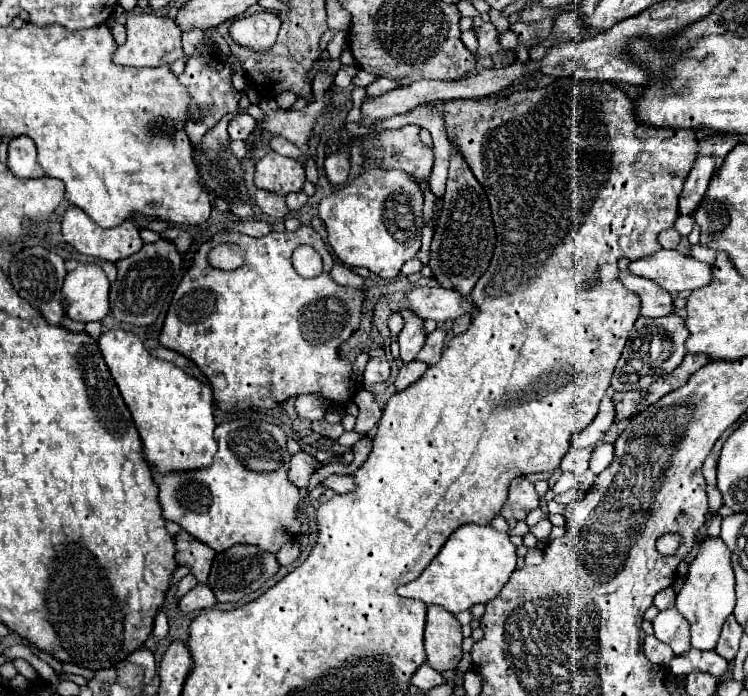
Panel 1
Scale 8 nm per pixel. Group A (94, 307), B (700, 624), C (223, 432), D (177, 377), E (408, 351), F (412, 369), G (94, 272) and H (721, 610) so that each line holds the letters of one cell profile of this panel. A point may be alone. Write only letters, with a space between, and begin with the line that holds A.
A G
B H
C
D
E
F

